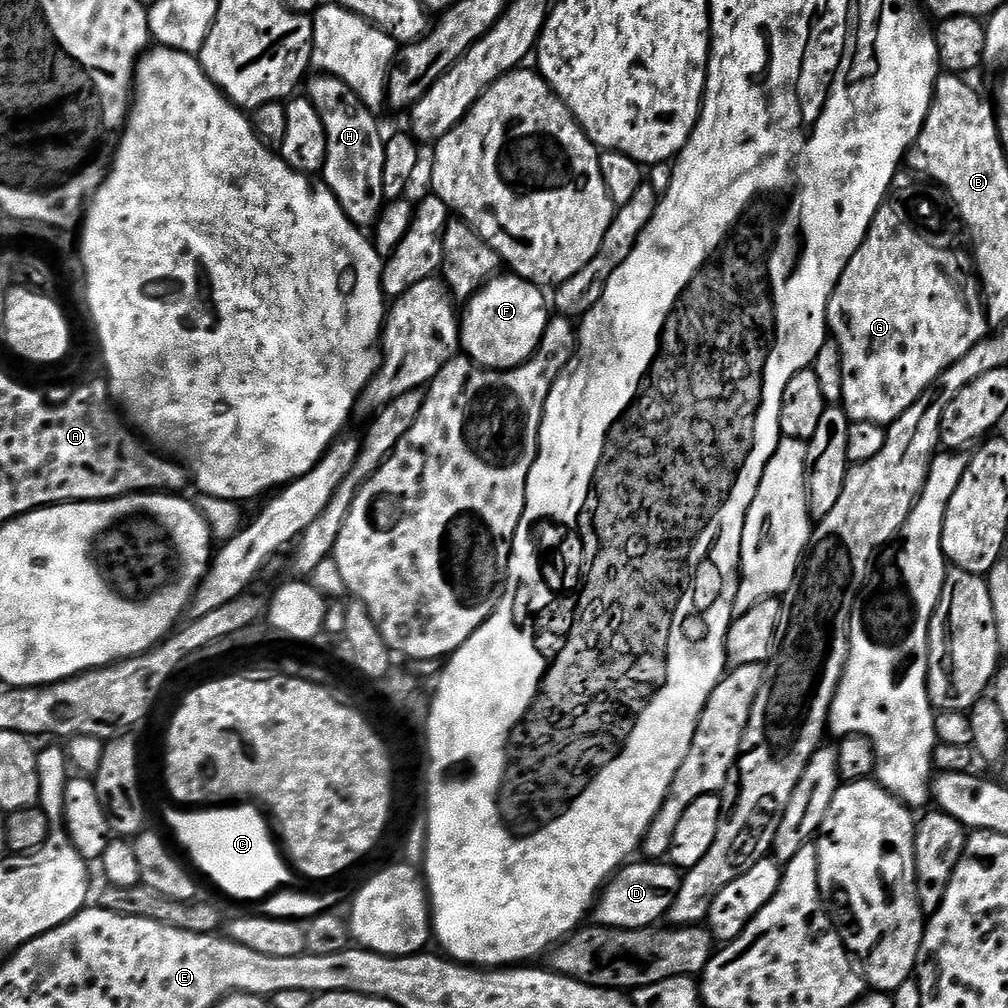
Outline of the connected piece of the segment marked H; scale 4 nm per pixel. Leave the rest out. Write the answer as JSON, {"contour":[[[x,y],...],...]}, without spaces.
{"contour":[[[312,74],[306,80],[306,98],[318,110],[322,126],[326,126],[326,162],[322,182],[338,198],[338,206],[361,230],[368,230],[381,219],[386,208],[382,174],[386,168],[385,133],[380,133],[377,113],[364,105],[342,82],[333,76]]]}

